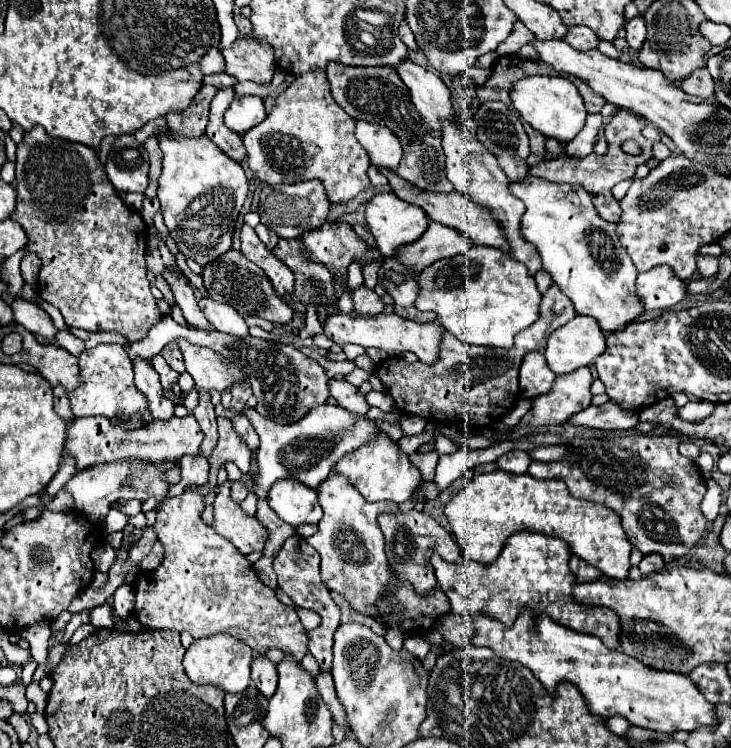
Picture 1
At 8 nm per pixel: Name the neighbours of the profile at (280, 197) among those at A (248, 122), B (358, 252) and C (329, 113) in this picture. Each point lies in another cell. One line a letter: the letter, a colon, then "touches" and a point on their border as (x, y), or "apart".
A: apart
B: touches (313, 228)
C: touches (305, 180)

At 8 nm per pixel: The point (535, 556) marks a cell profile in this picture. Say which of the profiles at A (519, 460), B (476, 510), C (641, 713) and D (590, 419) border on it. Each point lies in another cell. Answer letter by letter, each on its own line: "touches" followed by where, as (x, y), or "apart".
A: apart
B: touches (532, 532)
C: touches (552, 620)
D: apart

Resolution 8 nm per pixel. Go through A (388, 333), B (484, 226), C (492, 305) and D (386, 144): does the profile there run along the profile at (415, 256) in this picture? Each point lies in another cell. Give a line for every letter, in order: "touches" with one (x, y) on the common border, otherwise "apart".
A: apart
B: touches (454, 228)
C: touches (446, 257)
D: apart

